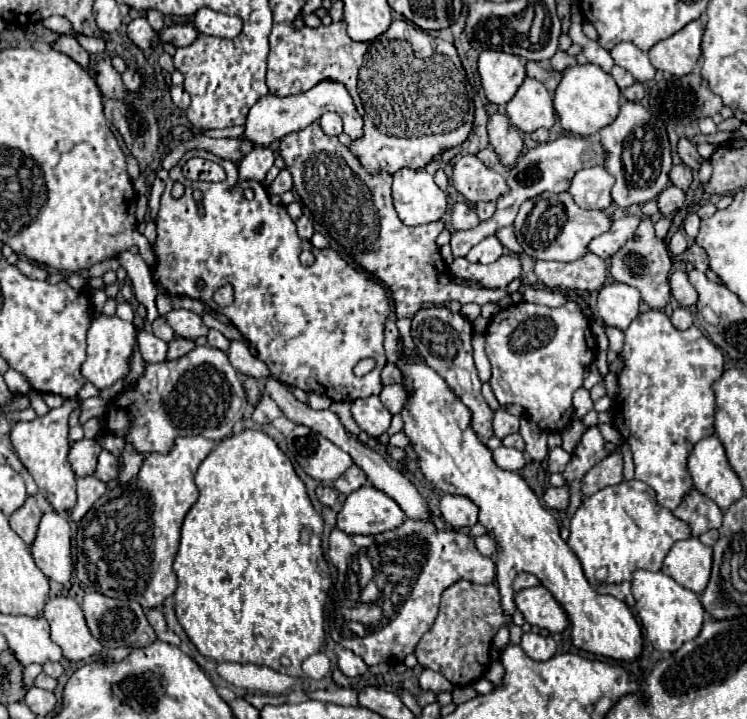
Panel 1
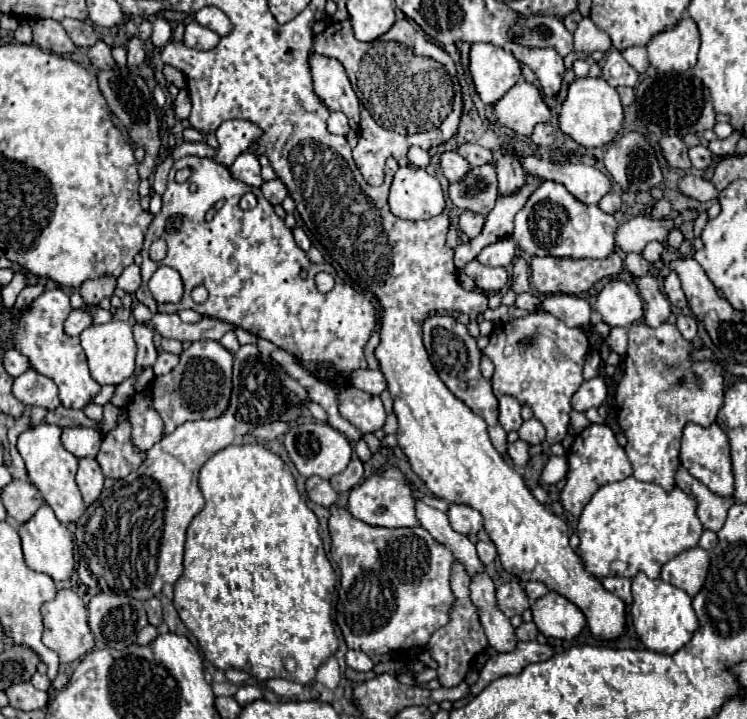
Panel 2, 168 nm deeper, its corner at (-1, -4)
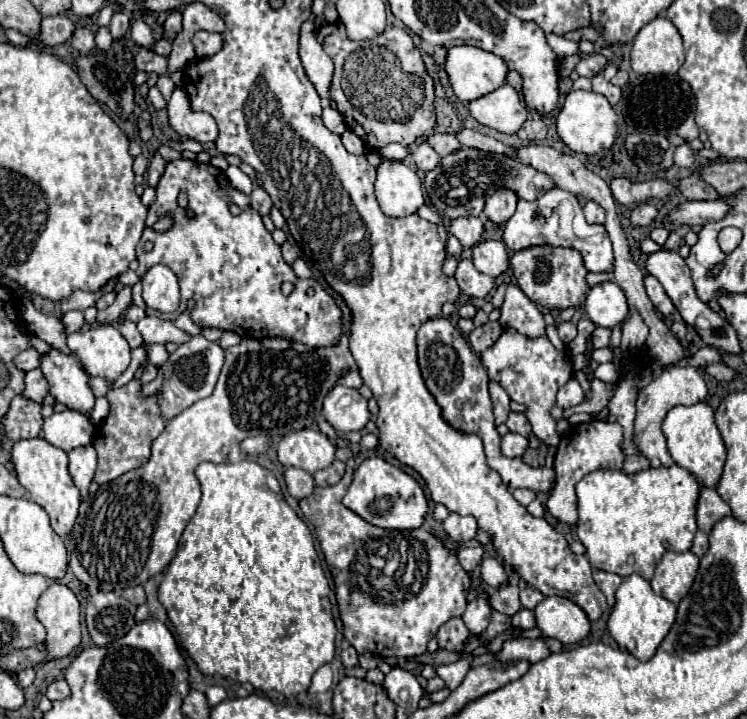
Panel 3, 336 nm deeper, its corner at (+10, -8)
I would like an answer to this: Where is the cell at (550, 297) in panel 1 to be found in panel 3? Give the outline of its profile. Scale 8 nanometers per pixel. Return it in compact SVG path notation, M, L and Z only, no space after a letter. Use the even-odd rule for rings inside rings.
M563 322L557 332L559 332L559 338L561 338L565 344L569 344L569 342L577 336L577 328L575 328L571 322Z

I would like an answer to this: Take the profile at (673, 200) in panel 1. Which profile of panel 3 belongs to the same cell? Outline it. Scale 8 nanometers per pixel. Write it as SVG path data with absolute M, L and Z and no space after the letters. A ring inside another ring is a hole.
M637 204L633 210L631 210L631 224L633 226L649 226L657 220L657 214L659 210L651 204Z

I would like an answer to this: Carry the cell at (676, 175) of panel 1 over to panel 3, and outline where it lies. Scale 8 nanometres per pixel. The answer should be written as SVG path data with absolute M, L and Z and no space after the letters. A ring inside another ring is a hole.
M691 174L691 176L683 178L679 182L679 192L687 200L715 200L715 198L719 198L715 188L705 184L705 180L701 180L701 176L697 176L697 174Z

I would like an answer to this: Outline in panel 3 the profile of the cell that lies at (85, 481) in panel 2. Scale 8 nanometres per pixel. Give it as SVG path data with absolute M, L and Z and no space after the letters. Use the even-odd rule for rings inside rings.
M91 444L85 448L73 448L69 452L69 474L83 496L89 490L95 468L97 468L97 452Z

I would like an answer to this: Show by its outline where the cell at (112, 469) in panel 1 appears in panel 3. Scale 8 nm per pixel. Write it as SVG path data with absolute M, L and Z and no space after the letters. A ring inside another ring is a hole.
M131 380L129 384L115 388L107 394L111 402L111 414L107 420L103 420L95 428L95 440L93 446L99 456L99 466L95 472L95 482L97 484L107 484L121 474L139 468L145 464L151 456L151 444L153 440L163 432L167 420L161 416L161 408L157 404L157 394L143 396L141 394L141 382Z

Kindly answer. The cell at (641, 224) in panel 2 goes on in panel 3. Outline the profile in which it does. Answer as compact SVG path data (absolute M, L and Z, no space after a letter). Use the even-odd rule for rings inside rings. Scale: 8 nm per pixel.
M725 200L713 202L685 202L669 214L669 222L687 224L687 226L703 226L709 222L723 220L729 214L729 204Z

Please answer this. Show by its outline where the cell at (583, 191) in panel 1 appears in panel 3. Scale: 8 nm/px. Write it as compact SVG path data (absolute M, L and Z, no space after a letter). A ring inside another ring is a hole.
M461 128L461 132L455 132L455 138L461 142L461 146L471 146L471 148L477 148L477 150L485 150L485 152L497 152L497 154L509 154L509 156L515 156L515 150L505 146L503 142L491 138L491 136L485 136L485 134L479 134L477 130L467 130L467 128Z

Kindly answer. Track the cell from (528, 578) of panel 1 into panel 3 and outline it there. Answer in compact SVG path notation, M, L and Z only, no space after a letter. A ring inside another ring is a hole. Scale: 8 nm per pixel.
M523 588L521 590L521 604L523 604L523 608L529 608L529 610L533 610L541 600L545 600L545 596L539 592L539 590L535 590L535 588Z

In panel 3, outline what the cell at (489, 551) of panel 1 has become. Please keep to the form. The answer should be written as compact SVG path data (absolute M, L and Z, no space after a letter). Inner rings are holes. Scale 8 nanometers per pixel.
M461 546L457 556L459 556L459 564L467 572L475 572L479 568L481 560L483 560L483 546L479 546L479 548L465 548L465 546Z

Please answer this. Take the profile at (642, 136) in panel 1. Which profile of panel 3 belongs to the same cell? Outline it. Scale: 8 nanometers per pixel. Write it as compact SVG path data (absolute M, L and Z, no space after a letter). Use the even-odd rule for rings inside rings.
M589 200L583 210L585 210L585 218L589 224L603 224L605 222L605 210L597 202Z

